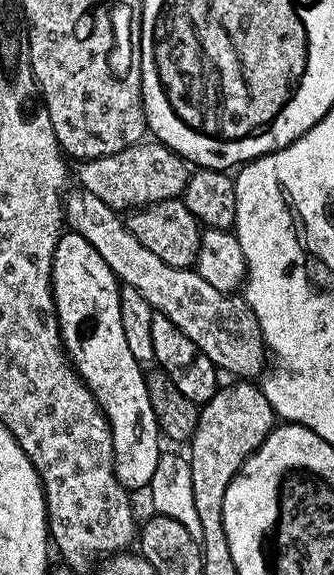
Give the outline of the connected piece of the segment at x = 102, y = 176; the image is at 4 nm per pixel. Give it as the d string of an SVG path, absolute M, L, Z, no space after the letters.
M144 141L113 157L84 160L78 167L78 184L120 213L179 199L189 178L186 160L158 141Z

